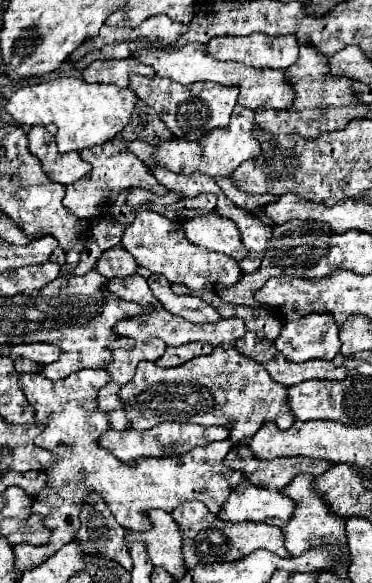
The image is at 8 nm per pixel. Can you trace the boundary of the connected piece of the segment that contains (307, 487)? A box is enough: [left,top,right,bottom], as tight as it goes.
[282,474,346,556]

